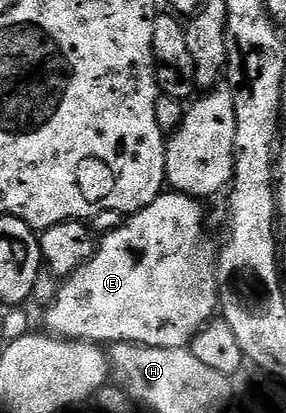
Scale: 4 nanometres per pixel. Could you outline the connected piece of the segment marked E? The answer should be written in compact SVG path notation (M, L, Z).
M174 191L162 192L161 196L155 199L147 207L143 207L138 213L126 216L125 221L118 229L113 229L105 238L100 238L99 244L94 248L93 258L83 267L75 270L70 277L64 278L60 282L61 290L53 297L53 302L49 305L49 310L45 313L44 328L52 336L68 339L70 341L87 341L96 343L98 346L119 345L126 346L145 346L147 348L186 348L192 346L197 332L214 320L218 312L218 288L217 288L217 258L218 250L213 247L213 241L205 234L205 209L200 200L196 197L189 197L185 193Z

